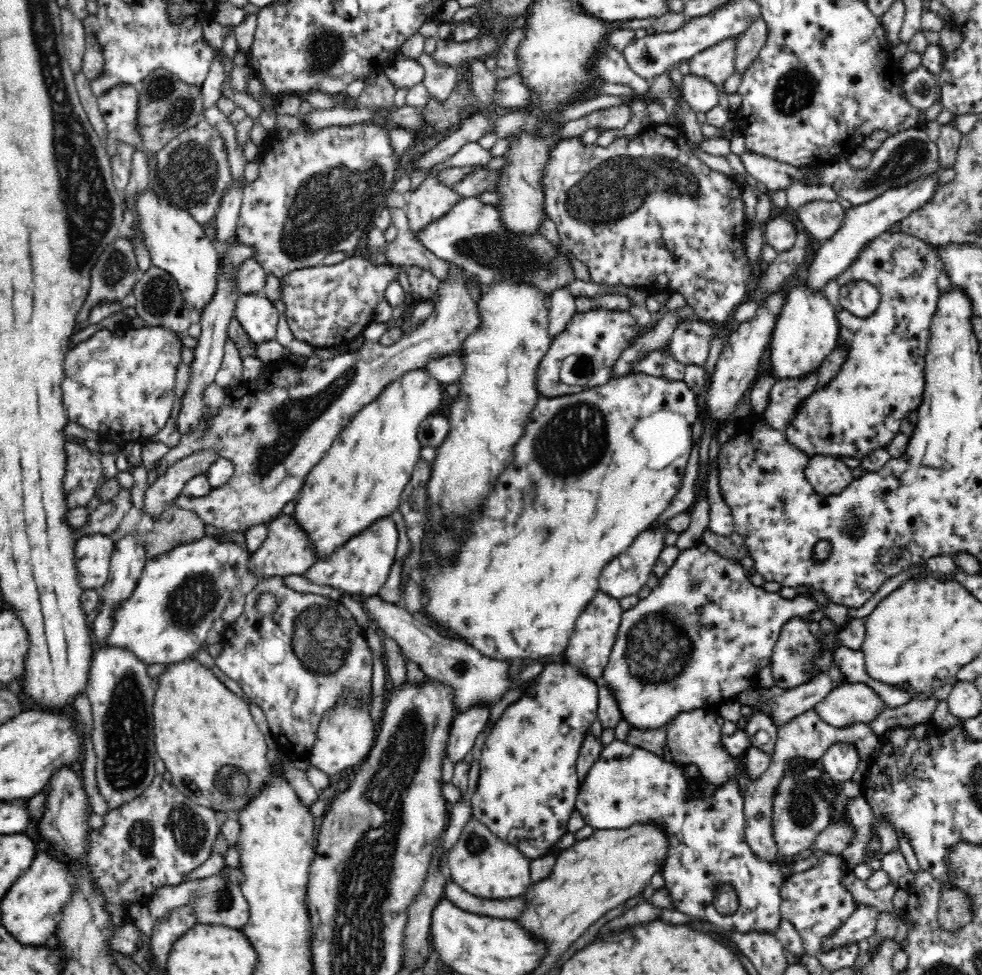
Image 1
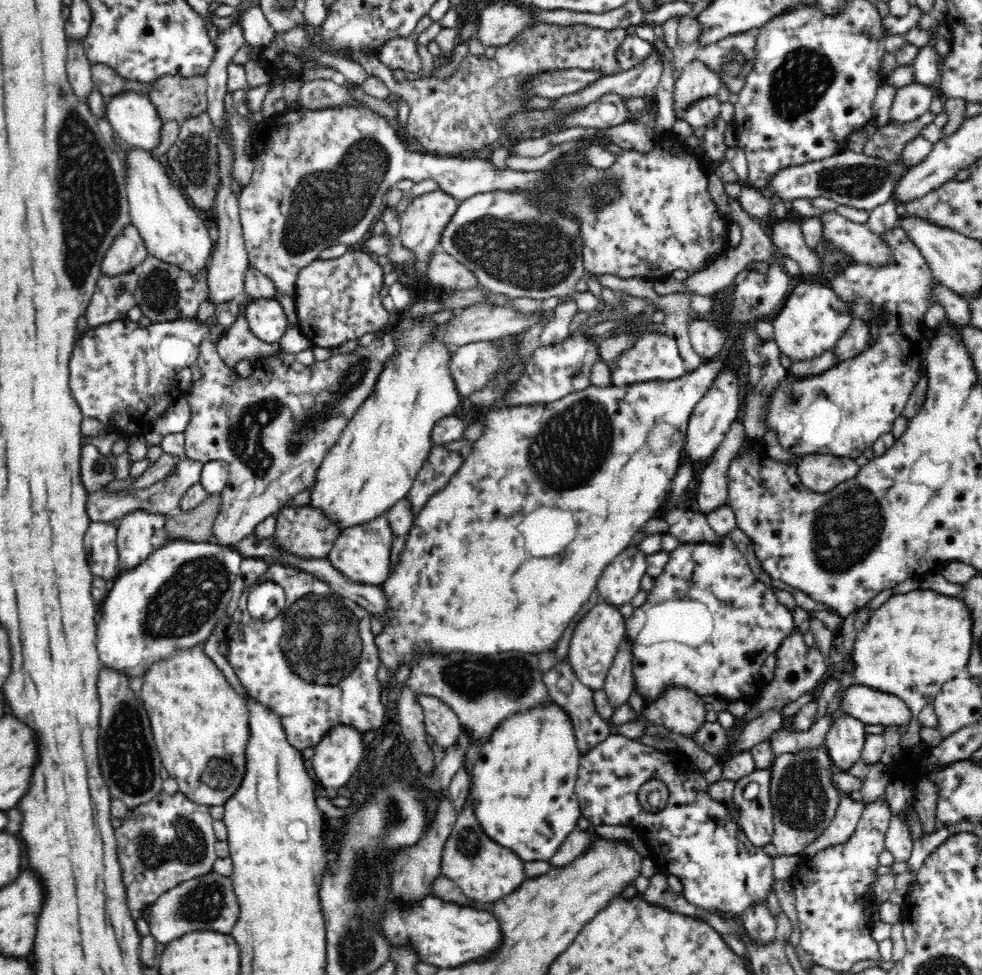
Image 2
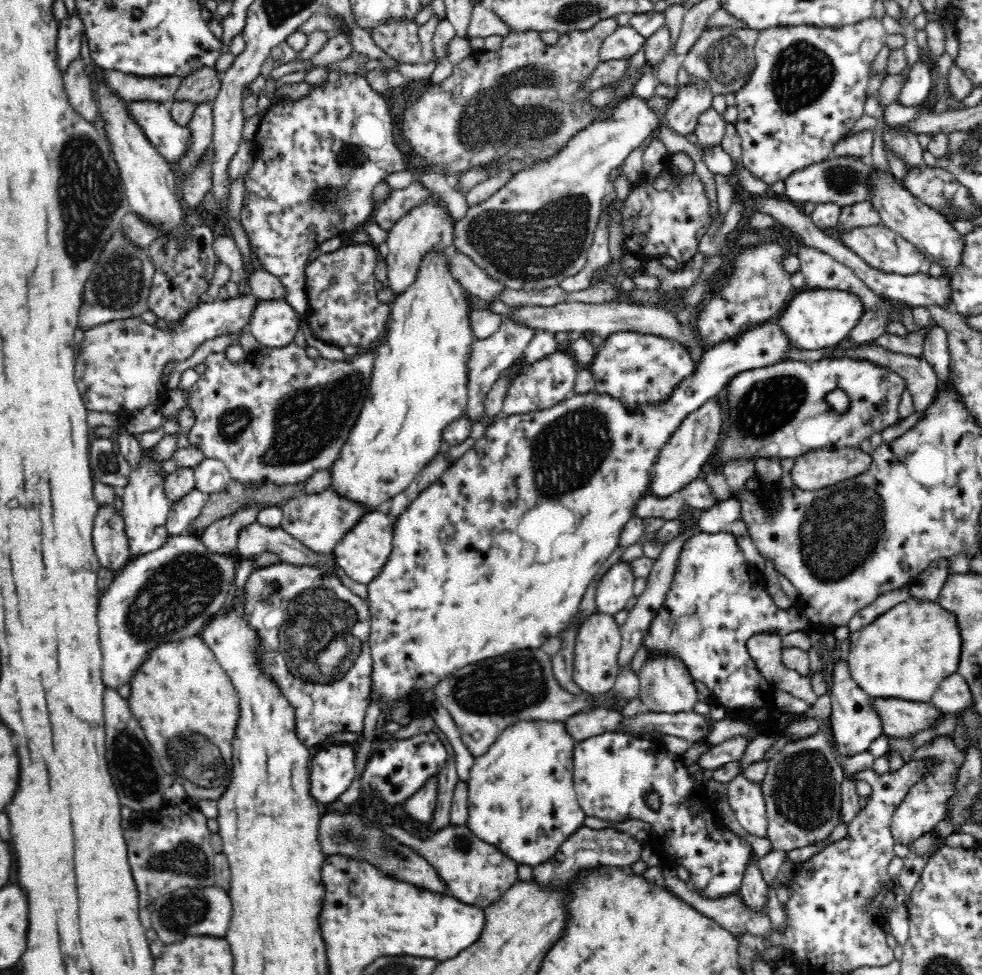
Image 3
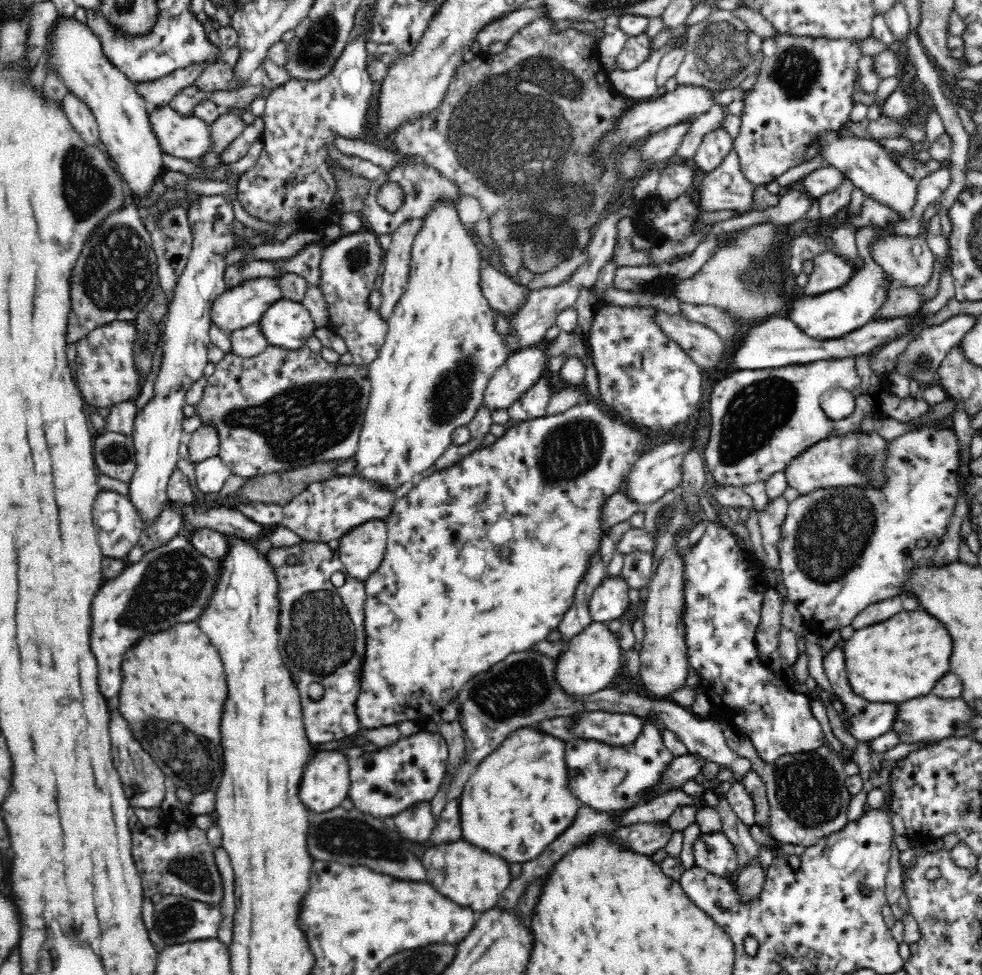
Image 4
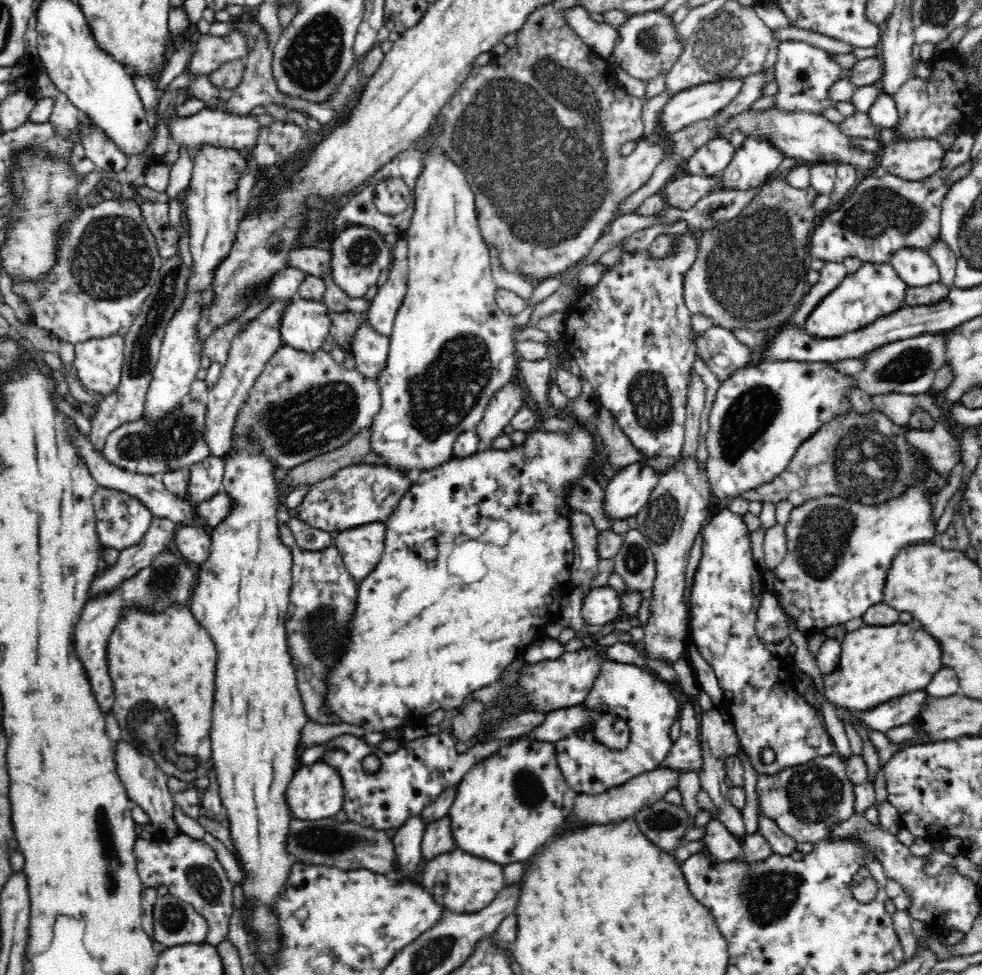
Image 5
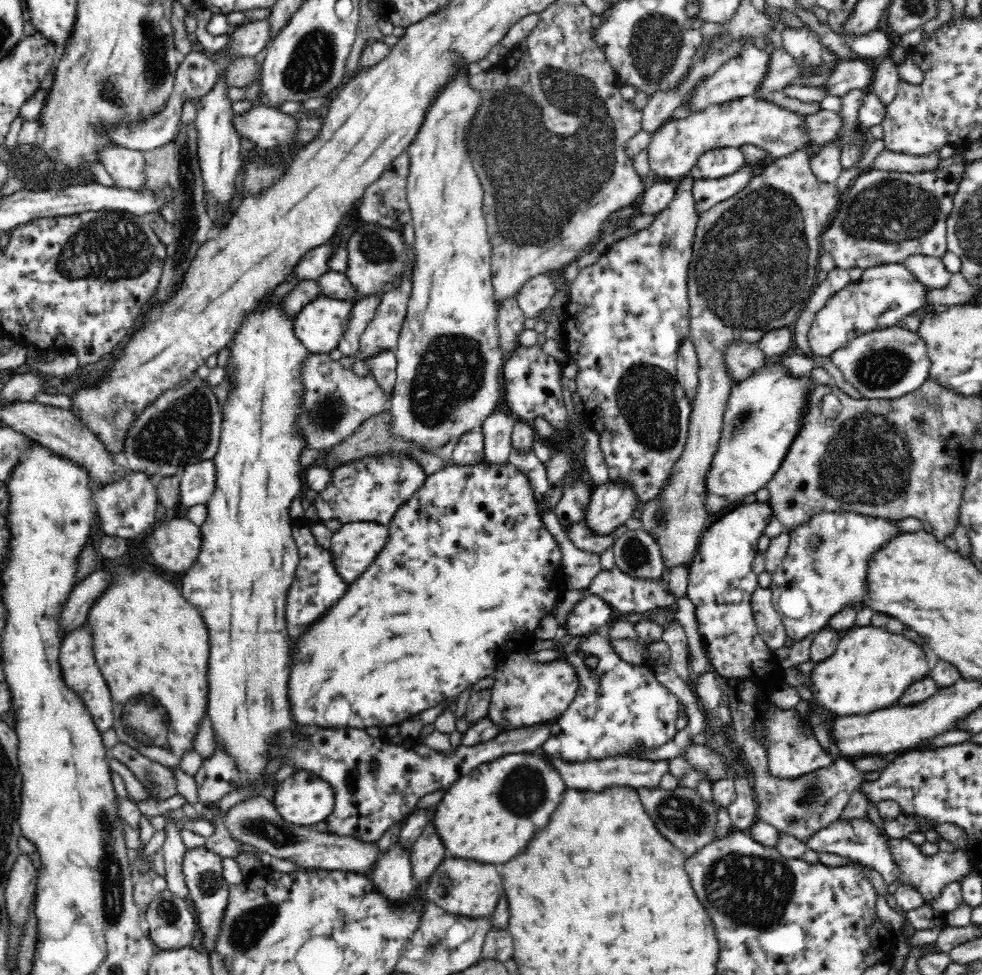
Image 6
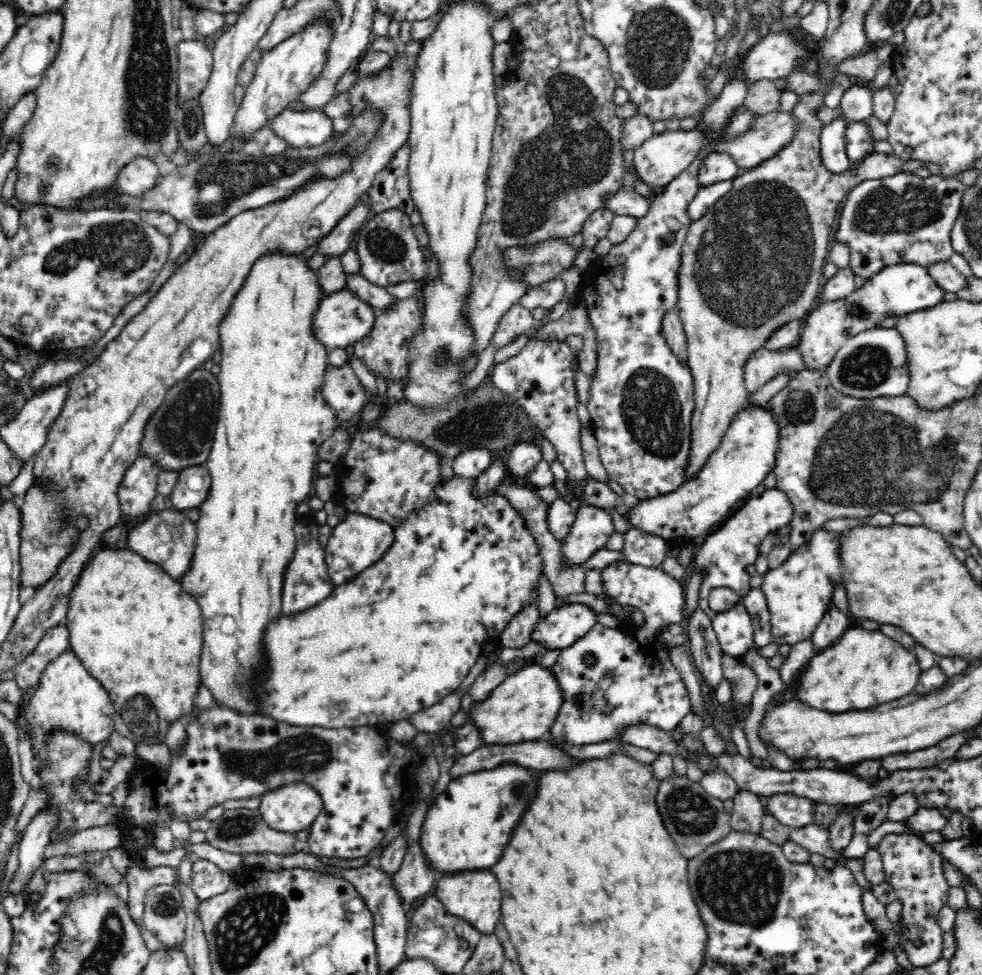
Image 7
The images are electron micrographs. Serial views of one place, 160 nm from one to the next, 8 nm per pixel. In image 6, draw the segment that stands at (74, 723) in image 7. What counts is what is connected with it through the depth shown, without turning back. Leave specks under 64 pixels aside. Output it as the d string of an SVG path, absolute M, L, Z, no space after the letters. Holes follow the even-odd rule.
M84 625L64 636L61 640L58 657L61 679L67 689L77 697L85 710L88 711L96 730L100 734L104 734L104 732L108 732L110 728L113 728L115 712L113 711L111 692L105 678L96 666L94 657L89 631L84 629Z

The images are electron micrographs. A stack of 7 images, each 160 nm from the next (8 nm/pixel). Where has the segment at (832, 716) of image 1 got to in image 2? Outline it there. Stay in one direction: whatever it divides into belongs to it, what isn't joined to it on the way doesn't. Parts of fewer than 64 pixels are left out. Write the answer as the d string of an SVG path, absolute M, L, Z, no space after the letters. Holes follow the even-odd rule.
M857 683L846 690L838 710L846 711L848 715L855 716L866 724L879 724L883 727L906 728L914 720L914 713L901 698Z

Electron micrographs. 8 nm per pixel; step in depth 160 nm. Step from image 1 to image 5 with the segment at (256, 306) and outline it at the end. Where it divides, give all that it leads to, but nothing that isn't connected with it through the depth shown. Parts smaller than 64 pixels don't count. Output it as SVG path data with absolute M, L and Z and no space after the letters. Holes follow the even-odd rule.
M296 298L281 323L284 344L299 351L318 352L330 340L332 312L323 301Z

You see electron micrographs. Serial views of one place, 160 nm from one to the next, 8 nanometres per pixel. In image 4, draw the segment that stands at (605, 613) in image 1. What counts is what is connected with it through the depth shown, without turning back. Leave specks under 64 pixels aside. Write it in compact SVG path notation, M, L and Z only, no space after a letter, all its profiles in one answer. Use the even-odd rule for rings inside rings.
M592 622L581 633L570 638L566 645L567 648L555 662L555 681L563 693L573 699L592 696L607 688L612 677L620 670L622 655L618 637L608 630L605 623Z

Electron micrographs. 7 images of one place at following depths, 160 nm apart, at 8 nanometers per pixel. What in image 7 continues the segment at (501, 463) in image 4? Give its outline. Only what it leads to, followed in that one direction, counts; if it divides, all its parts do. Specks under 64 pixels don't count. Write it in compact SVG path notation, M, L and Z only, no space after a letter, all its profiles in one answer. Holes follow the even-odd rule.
M457 476L441 483L436 488L436 496L430 500L430 504L420 508L418 512L412 512L404 524L396 526L392 547L388 548L388 552L376 564L363 570L360 576L355 576L346 584L335 586L332 594L320 604L294 616L280 614L266 623L260 650L264 656L264 666L252 676L254 680L248 680L248 683L244 684L248 688L248 699L254 700L259 715L303 727L372 727L380 722L407 720L411 714L428 708L440 702L447 694L455 692L479 656L498 642L498 634L505 624L508 624L511 616L514 616L530 597L536 597L538 601L537 582L543 571L538 545L534 543L518 511L495 492L484 498L473 496L472 485L473 480L464 480Z

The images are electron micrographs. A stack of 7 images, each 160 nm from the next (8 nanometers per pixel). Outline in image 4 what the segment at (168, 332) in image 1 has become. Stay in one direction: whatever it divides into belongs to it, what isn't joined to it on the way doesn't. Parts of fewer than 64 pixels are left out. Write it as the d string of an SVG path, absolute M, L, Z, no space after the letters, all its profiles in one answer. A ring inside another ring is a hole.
M260 276L252 278L252 280L244 280L235 288L227 289L214 300L211 321L215 323L215 326L229 334L238 328L246 328L246 326L260 323L264 312L283 299L285 297L278 277ZM115 321L103 328L92 330L83 340L76 343L75 383L88 405L95 408L110 408L118 402L130 400L140 393L137 374L131 359L131 350L136 342L136 331L132 323Z

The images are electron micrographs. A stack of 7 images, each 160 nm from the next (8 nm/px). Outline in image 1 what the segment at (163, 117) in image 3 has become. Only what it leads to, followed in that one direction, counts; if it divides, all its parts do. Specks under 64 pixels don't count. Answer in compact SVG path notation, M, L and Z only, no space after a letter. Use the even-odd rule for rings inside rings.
M120 84L97 98L106 128L114 138L139 148L142 131L139 123L139 100L133 85Z

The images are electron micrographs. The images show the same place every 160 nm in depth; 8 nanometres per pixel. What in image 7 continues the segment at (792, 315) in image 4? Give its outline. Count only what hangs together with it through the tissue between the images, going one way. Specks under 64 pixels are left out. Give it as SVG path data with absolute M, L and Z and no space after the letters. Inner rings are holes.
M898 264L884 268L864 283L850 297L825 301L810 312L804 321L797 351L806 370L824 371L835 359L837 352L856 334L878 327L889 316L933 308L946 298L945 291L933 280L929 268L918 264Z

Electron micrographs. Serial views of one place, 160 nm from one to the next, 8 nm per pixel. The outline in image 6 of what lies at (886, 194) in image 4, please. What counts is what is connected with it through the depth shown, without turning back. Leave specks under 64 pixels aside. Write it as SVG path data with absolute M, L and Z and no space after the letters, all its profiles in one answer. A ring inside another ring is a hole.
M748 95L722 104L709 104L685 119L672 119L651 134L652 141L645 149L654 180L680 180L690 174L697 160L714 149L740 148L756 144L766 148L772 159L786 156L804 143L810 144L803 134L803 118L800 114L778 108L762 98Z

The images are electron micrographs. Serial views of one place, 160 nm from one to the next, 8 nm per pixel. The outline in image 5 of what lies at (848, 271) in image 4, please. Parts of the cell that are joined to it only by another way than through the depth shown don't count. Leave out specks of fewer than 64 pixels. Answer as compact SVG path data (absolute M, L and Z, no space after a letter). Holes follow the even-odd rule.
M827 262L826 266L819 273L818 282L810 288L808 295L802 300L800 308L794 311L794 314L791 316L793 326L802 331L805 330L808 316L812 314L812 311L849 276L844 264L832 262Z

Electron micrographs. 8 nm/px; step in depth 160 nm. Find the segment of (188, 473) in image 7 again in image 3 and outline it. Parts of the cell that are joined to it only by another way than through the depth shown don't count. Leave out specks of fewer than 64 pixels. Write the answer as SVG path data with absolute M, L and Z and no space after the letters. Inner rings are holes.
M217 458L205 459L193 468L195 478L195 489L203 493L222 492L232 480L227 466Z

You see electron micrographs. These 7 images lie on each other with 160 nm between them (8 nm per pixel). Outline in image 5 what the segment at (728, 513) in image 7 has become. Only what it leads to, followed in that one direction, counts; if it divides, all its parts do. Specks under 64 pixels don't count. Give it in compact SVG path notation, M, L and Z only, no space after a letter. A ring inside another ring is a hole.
M762 360L758 365L736 370L728 380L721 382L708 418L705 470L714 496L720 500L733 500L772 482L787 467L800 444L821 424L853 408L847 396L850 388L855 388L854 375L841 374L828 361Z

